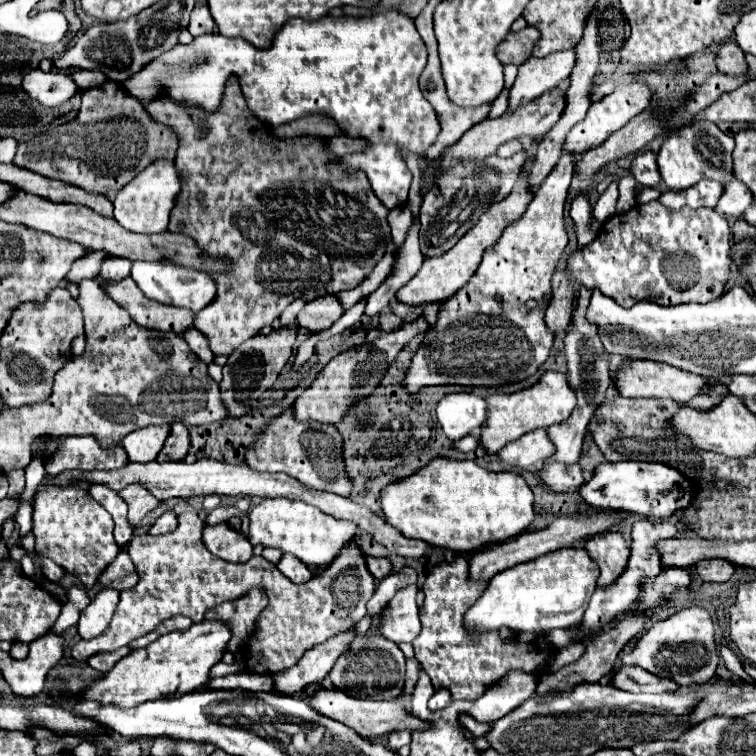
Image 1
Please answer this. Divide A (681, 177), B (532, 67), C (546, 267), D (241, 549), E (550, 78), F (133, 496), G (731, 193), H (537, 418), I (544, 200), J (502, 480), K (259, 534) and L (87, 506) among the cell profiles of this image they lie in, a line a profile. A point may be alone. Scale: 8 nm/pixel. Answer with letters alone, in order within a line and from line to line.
A
B E
C I
D
F
G
H
J
K
L

